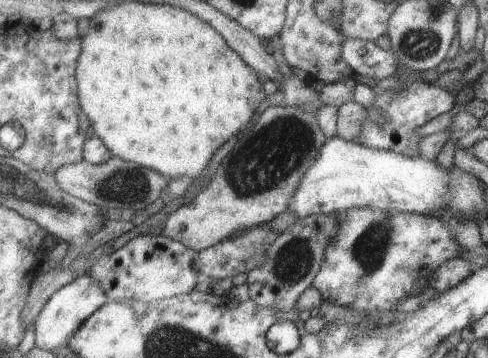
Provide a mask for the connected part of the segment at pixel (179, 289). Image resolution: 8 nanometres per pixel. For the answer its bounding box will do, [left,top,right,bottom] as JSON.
[89,233,205,301]

